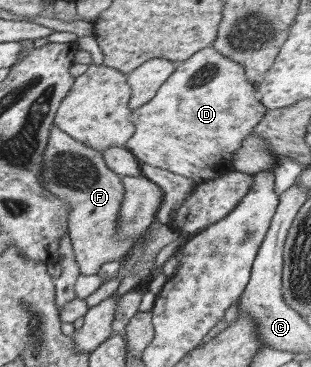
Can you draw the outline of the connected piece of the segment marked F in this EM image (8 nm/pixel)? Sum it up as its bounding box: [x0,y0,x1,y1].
[41,126,138,275]

